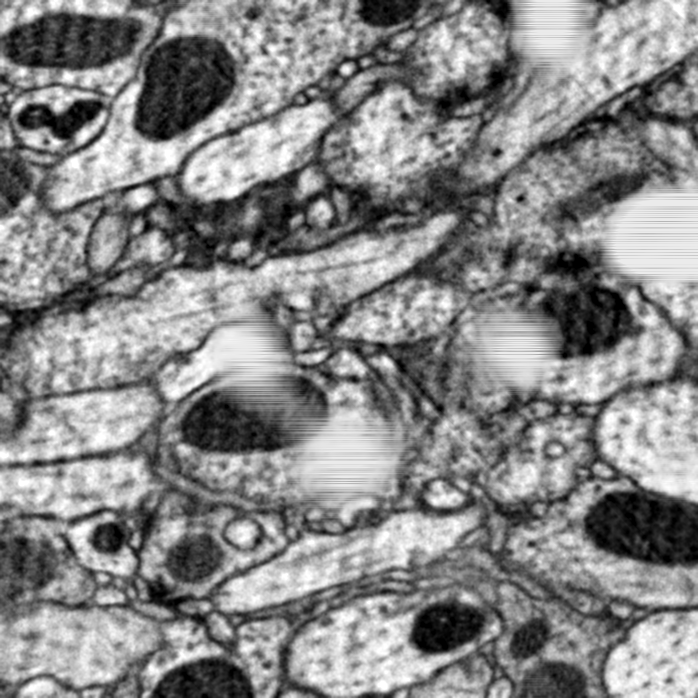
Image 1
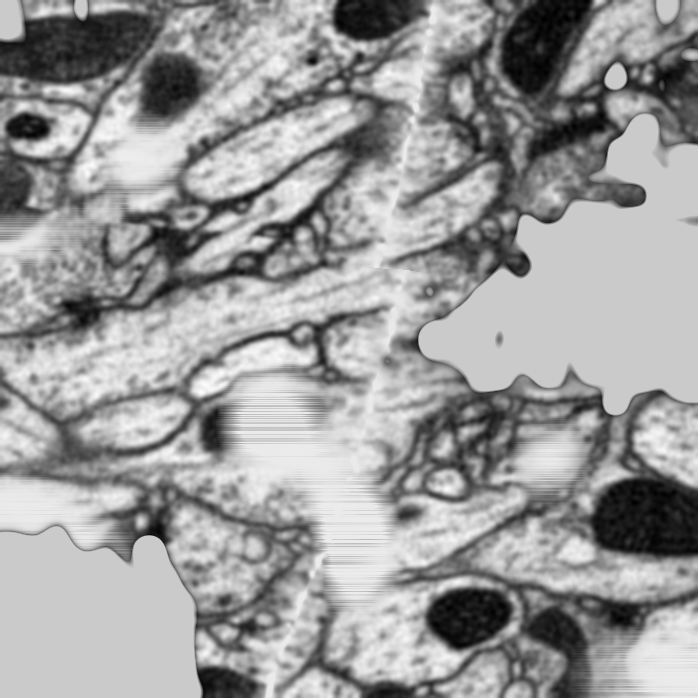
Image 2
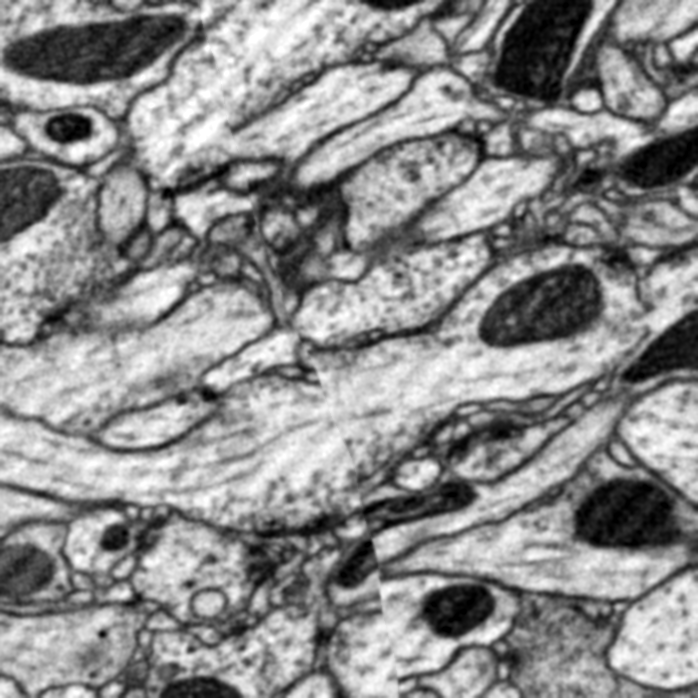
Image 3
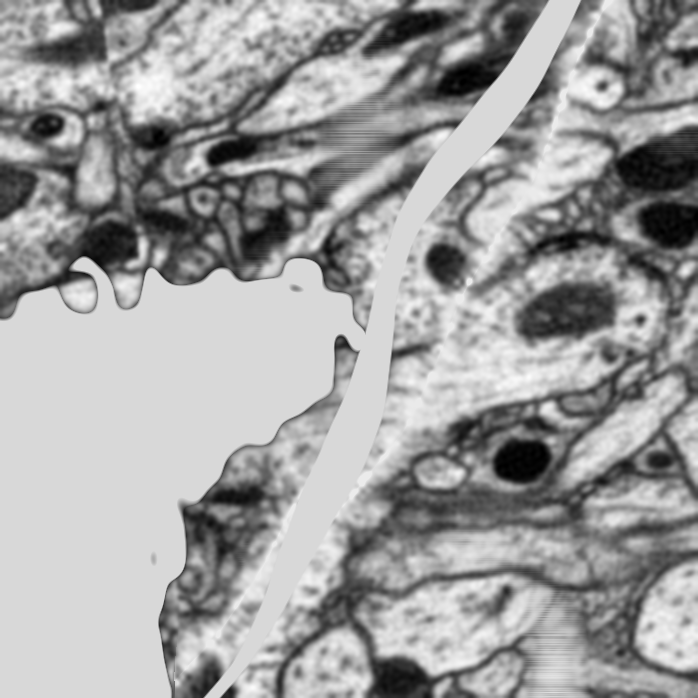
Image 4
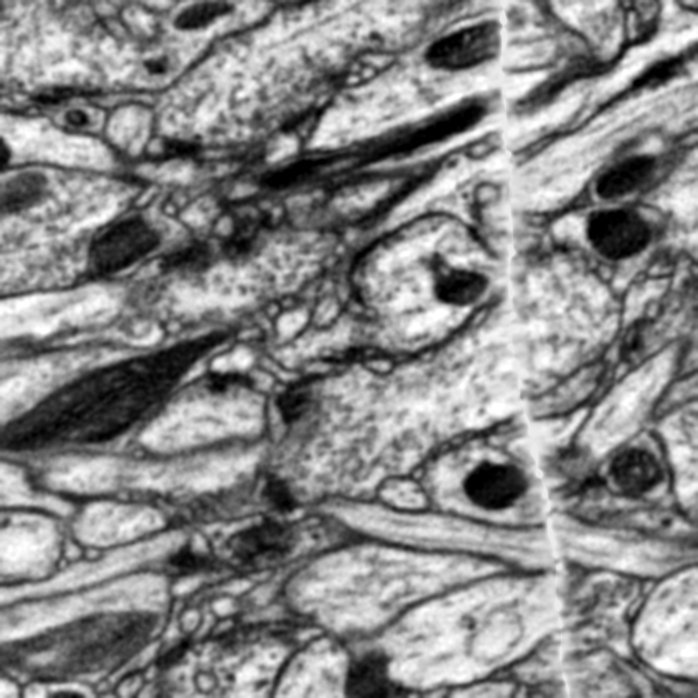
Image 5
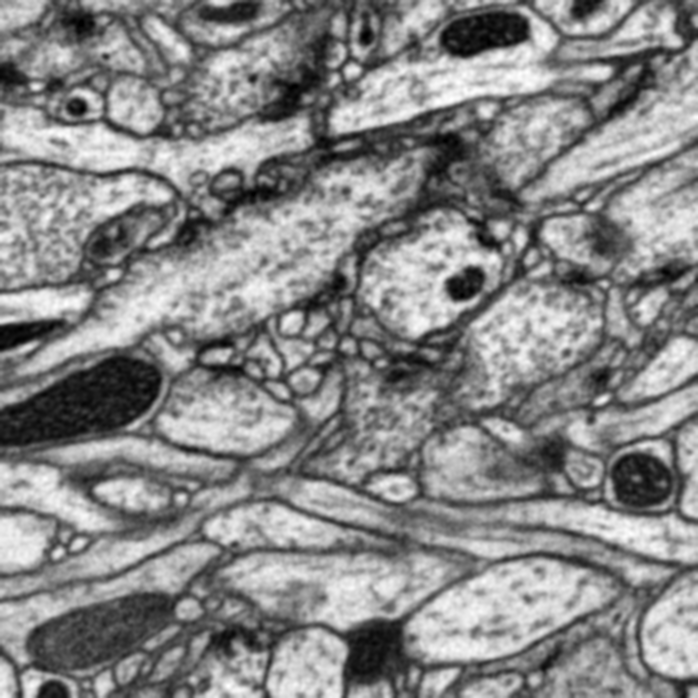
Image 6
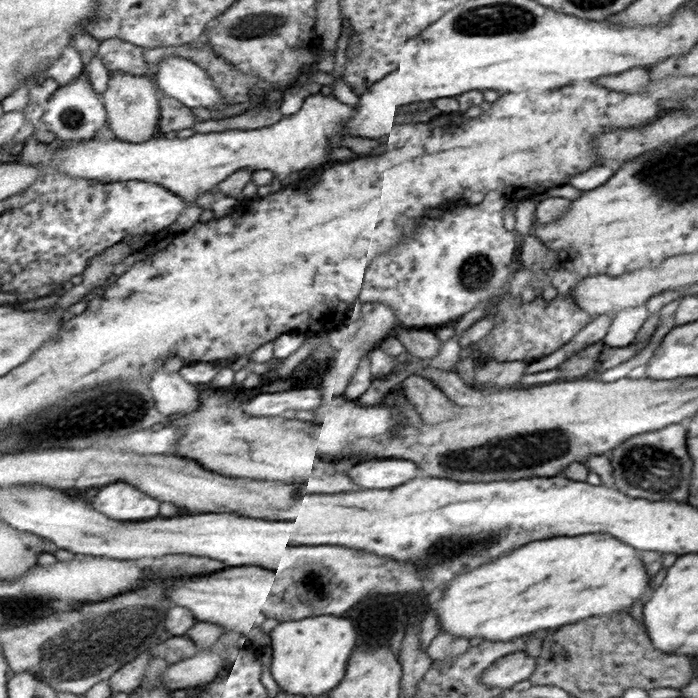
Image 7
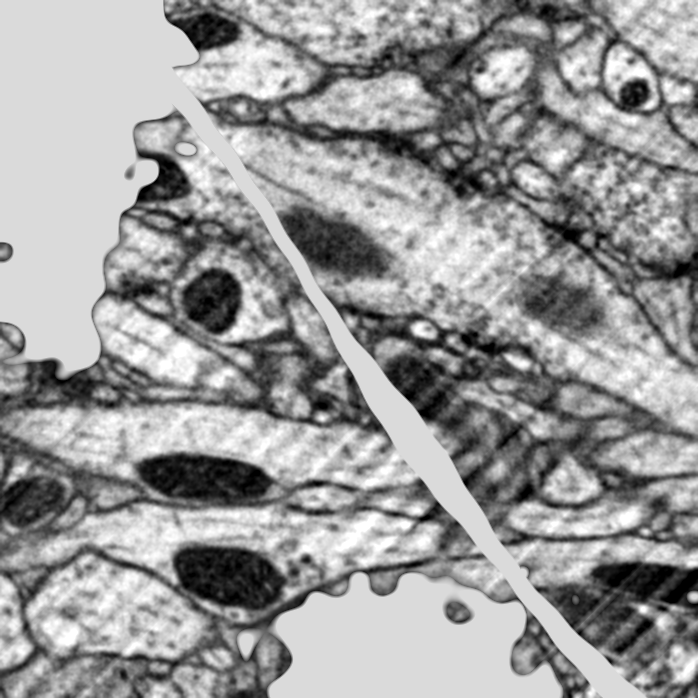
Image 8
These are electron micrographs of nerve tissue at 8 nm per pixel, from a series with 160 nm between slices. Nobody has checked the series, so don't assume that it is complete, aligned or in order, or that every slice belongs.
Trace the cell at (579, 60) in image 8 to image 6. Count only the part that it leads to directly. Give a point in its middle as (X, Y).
(135, 105)

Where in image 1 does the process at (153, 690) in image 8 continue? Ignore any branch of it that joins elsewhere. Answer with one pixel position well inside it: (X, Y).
(459, 694)

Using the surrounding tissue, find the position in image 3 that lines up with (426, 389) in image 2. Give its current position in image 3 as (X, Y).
(405, 383)

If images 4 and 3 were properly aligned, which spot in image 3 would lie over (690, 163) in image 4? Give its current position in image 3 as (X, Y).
(665, 166)

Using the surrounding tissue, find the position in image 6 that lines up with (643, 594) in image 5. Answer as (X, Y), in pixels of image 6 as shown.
(643, 603)

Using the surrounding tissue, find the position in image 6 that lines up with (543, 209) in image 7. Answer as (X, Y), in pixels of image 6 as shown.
(539, 223)

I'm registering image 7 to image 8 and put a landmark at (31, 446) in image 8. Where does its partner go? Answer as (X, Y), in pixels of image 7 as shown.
(663, 426)

